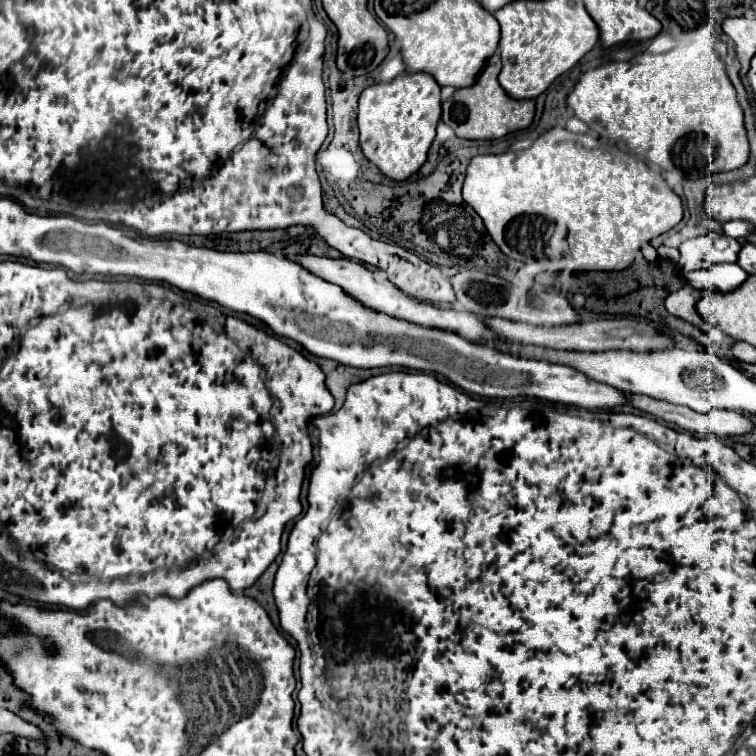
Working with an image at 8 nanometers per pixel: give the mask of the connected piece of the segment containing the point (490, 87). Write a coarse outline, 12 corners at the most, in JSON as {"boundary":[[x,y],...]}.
{"boundary":[[495,53],[473,87],[443,101],[441,121],[463,139],[527,129],[535,101],[499,87]]}

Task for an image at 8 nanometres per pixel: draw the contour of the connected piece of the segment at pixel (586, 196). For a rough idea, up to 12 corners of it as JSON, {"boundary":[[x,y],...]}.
{"boundary":[[571,117],[471,159],[511,259],[621,271],[681,199]]}

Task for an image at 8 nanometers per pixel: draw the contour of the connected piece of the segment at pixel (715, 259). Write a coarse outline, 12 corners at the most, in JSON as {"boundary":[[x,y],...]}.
{"boundary":[[707,233],[681,243],[683,273],[737,263],[737,239]]}

